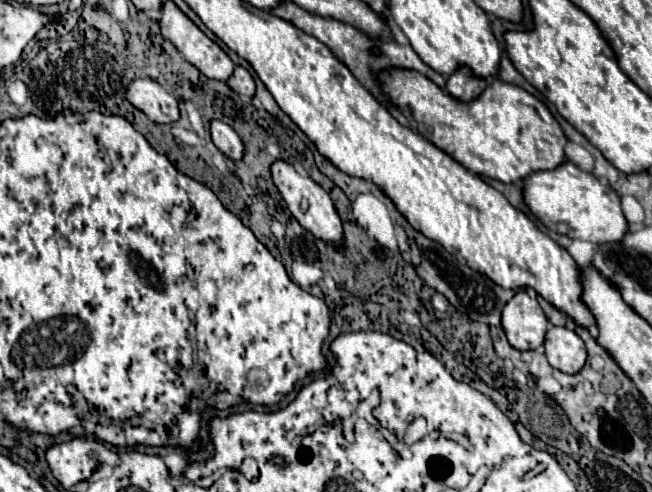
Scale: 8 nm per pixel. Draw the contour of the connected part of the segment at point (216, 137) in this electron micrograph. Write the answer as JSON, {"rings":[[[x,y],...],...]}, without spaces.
{"rings":[[[212,120],[210,122],[210,134],[212,140],[216,144],[216,148],[220,148],[230,160],[240,160],[242,152],[244,152],[244,144],[240,140],[240,136],[224,122],[220,120]]]}

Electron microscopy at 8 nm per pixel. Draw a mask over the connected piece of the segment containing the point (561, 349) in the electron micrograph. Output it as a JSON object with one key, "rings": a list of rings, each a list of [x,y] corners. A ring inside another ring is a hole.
{"rings":[[[550,326],[546,332],[544,348],[550,366],[558,368],[564,374],[576,374],[586,364],[586,346],[582,338],[568,328]]]}

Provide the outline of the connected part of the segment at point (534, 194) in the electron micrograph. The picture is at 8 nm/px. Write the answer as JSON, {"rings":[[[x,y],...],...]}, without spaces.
{"rings":[[[564,162],[554,170],[534,172],[528,176],[524,182],[524,200],[548,230],[570,238],[606,244],[620,242],[628,232],[620,196],[610,186],[600,184],[592,172],[580,170],[574,162]]]}

